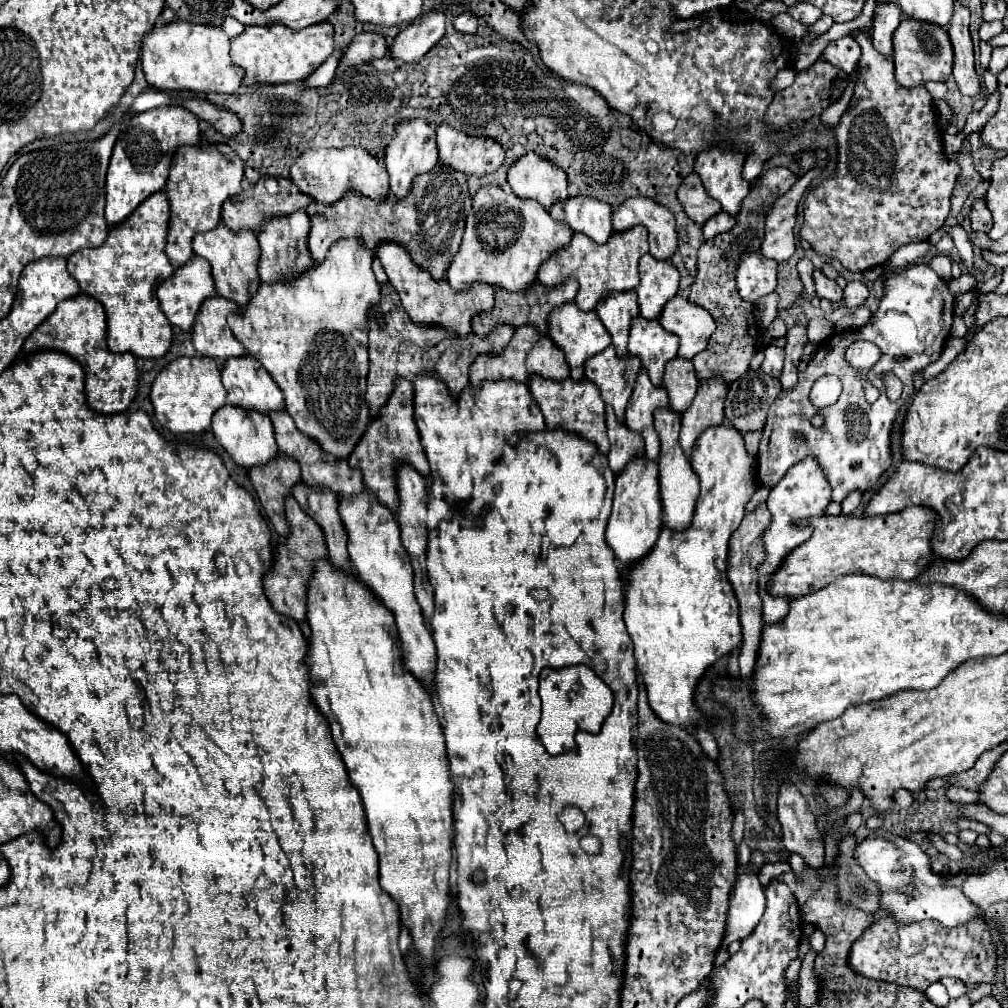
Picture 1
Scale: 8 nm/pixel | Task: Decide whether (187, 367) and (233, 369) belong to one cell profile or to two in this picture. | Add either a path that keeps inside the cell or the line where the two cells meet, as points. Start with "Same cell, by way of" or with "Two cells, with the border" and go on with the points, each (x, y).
Two cells, with the border (221, 366), (222, 384), (224, 385), (224, 388), (227, 392), (227, 405)

